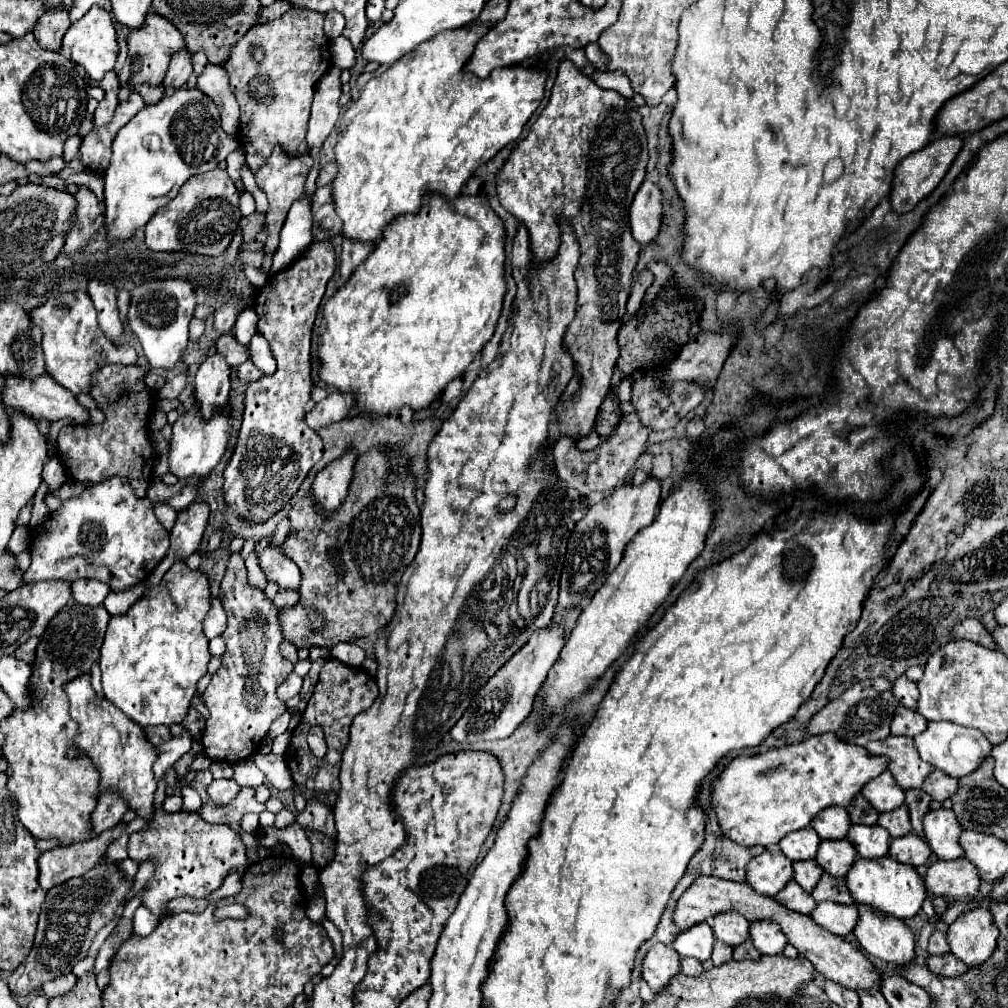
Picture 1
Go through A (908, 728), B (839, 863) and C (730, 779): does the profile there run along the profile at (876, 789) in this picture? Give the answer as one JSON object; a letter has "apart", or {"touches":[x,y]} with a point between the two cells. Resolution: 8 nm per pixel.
{"A":"apart","B":"apart","C":{"touches":[870,780]}}

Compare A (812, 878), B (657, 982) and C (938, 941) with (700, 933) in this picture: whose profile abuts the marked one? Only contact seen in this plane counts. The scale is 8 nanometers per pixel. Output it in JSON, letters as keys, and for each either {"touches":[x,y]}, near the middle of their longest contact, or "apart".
{"A":"apart","B":{"touches":[676,951]},"C":"apart"}

